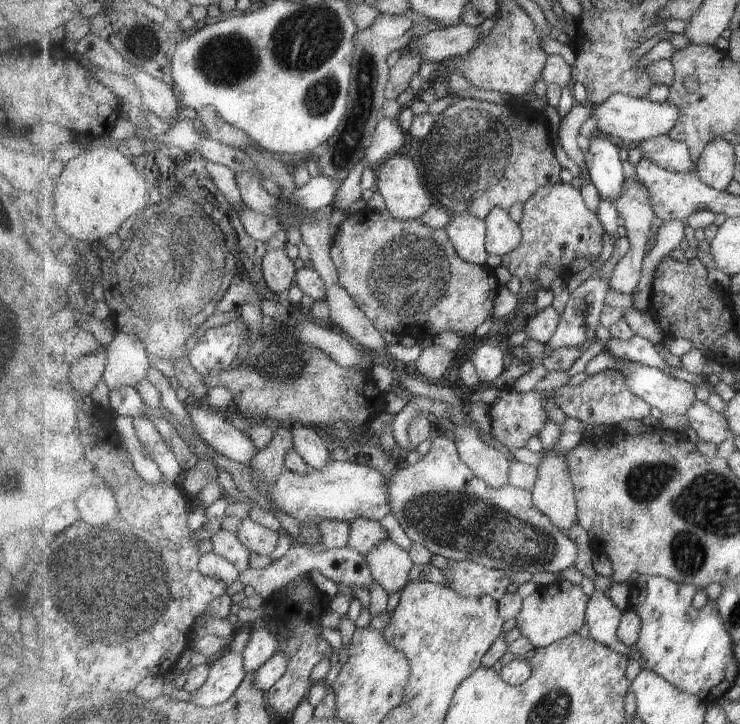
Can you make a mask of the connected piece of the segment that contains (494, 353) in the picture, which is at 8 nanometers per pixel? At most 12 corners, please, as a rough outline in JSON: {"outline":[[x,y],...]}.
{"outline":[[485,344],[470,360],[481,385],[505,372],[508,358],[499,346]]}

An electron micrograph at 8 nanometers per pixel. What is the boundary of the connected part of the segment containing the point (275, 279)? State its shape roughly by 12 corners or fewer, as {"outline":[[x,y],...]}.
{"outline":[[284,247],[262,262],[267,286],[283,294],[296,284],[298,269]]}

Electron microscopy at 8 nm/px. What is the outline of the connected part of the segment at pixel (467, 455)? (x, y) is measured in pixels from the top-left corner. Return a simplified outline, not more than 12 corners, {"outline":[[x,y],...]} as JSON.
{"outline":[[457,425],[461,460],[495,488],[507,484],[512,461],[487,446],[481,432]]}

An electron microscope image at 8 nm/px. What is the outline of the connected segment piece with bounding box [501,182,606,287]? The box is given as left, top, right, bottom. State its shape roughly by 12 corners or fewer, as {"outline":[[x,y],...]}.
{"outline":[[571,184],[523,205],[501,264],[520,280],[603,252],[606,228]]}

